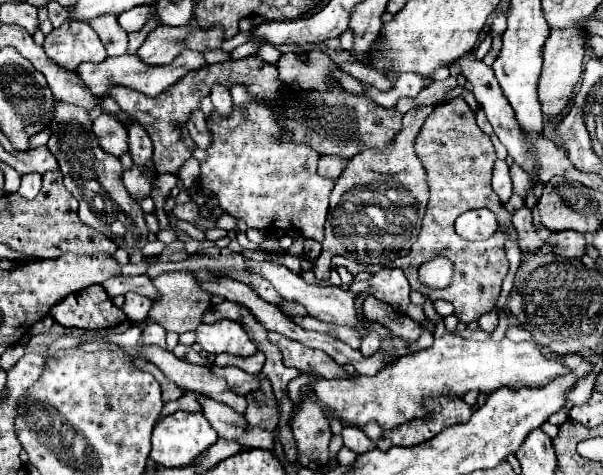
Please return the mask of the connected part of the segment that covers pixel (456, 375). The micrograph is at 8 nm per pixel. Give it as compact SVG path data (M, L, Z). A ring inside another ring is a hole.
M426 300L424 313L436 325L434 345L408 357L396 359L374 377L356 375L354 379L318 379L312 389L324 411L340 421L356 427L364 427L368 421L378 421L382 429L394 429L410 419L424 417L428 411L422 407L424 397L456 395L462 397L468 391L490 393L498 387L542 387L566 373L562 357L556 361L546 359L536 343L514 343L510 339L494 341L470 341L450 333L444 327L443 317L438 317L433 302Z

